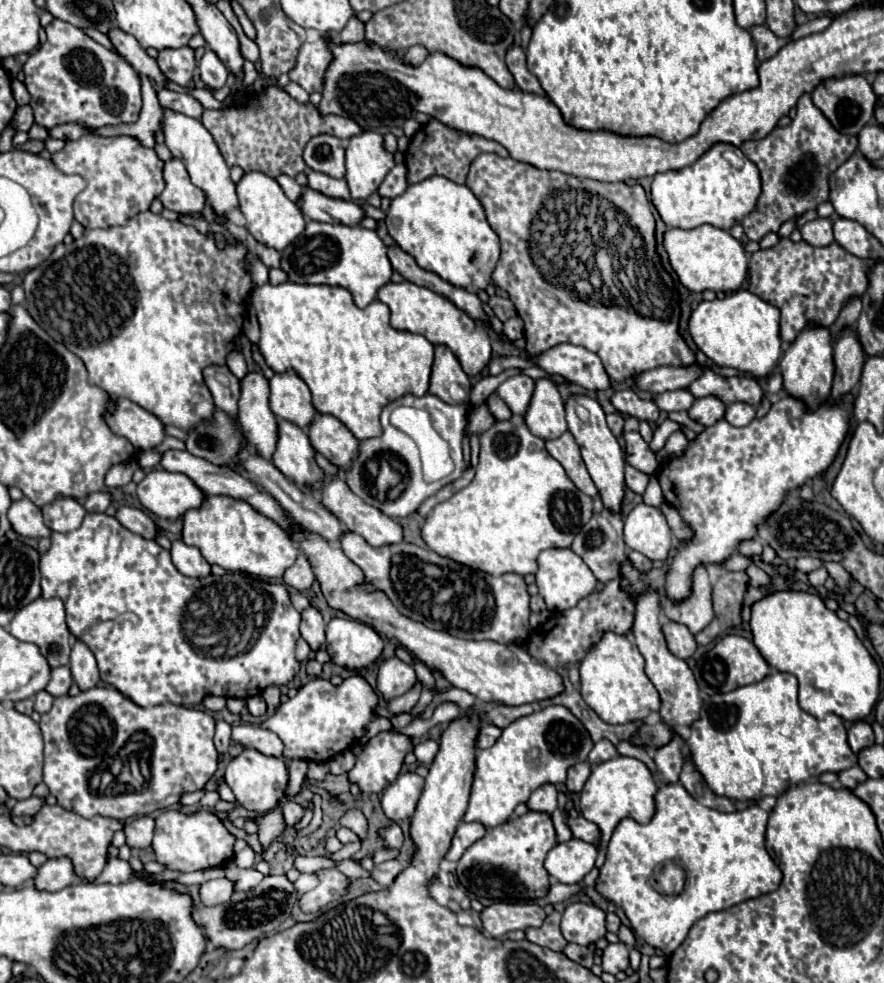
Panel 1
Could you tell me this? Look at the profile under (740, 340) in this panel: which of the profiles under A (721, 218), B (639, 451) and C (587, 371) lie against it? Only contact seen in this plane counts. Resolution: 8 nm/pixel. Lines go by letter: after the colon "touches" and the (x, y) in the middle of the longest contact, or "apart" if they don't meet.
A: apart
B: apart
C: apart

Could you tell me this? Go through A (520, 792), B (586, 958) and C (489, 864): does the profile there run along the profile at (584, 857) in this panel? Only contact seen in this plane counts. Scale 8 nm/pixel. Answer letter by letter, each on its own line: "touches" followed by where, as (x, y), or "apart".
A: apart
B: apart
C: touches (545, 858)

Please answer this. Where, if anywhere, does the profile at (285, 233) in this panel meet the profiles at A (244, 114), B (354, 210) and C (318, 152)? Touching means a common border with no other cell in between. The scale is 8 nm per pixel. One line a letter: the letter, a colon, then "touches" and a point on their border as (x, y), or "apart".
A: touches (260, 173)
B: touches (301, 210)
C: apart

